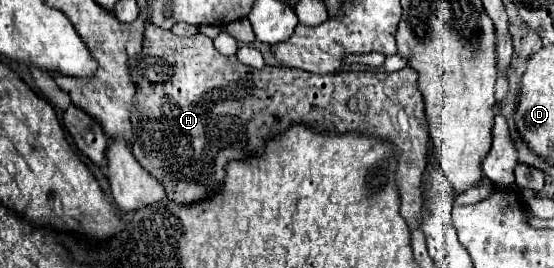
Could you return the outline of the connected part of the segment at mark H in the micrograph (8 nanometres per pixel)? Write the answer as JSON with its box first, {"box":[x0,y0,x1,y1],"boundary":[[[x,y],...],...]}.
{"box":[129,23,429,227],"boundary":[[[153,23],[145,25],[145,35],[143,35],[143,51],[139,53],[139,57],[135,61],[129,63],[131,65],[131,75],[135,77],[135,83],[139,85],[139,93],[137,93],[137,111],[131,117],[133,121],[133,131],[135,131],[135,139],[133,139],[133,155],[139,161],[139,165],[143,169],[147,169],[165,189],[167,197],[171,201],[175,201],[177,205],[193,205],[199,201],[205,201],[217,193],[221,193],[223,189],[223,181],[225,181],[225,165],[229,161],[247,161],[255,155],[261,155],[267,147],[267,143],[271,139],[275,139],[279,133],[285,133],[291,125],[295,123],[303,123],[309,129],[313,129],[315,133],[347,133],[347,131],[357,131],[361,135],[369,135],[369,137],[379,137],[387,143],[393,145],[395,153],[397,153],[397,169],[395,169],[395,183],[399,189],[399,197],[401,197],[401,217],[405,217],[405,221],[409,223],[409,227],[415,227],[415,217],[421,209],[421,179],[423,179],[423,171],[427,165],[427,151],[429,151],[429,131],[427,131],[427,121],[425,121],[425,111],[423,111],[423,97],[417,89],[417,73],[411,67],[405,67],[401,71],[395,73],[381,73],[381,71],[339,71],[339,73],[331,73],[331,75],[313,75],[307,73],[303,69],[293,69],[293,67],[271,67],[265,65],[263,69],[253,69],[249,65],[241,65],[237,61],[237,57],[223,57],[221,53],[217,53],[213,49],[213,41],[201,33],[197,33],[195,37],[179,37],[167,29],[159,29]]]}

